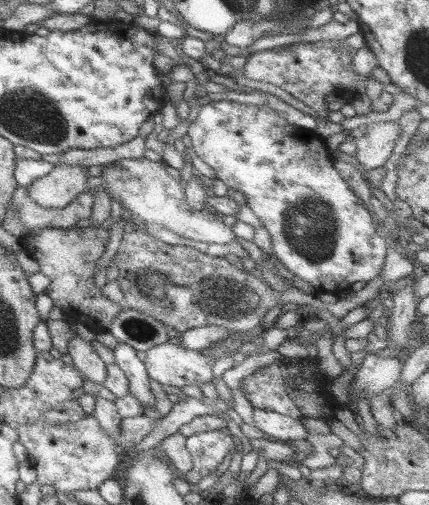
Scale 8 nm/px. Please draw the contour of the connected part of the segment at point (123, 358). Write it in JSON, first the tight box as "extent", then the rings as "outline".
{"extent":[114,343,154,409],"outline":[[[118,343],[114,349],[114,363],[128,378],[128,392],[135,396],[145,409],[154,407],[154,394],[150,389],[150,378],[145,363],[139,359],[137,351],[129,346],[129,343]]]}

